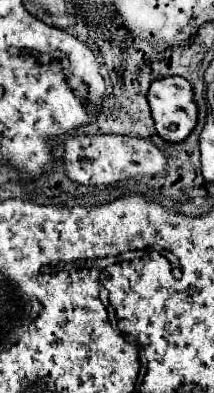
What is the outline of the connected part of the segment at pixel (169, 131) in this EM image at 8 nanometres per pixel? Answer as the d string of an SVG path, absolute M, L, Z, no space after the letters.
M181 76L155 80L147 98L157 134L167 142L183 142L197 124L197 104L191 84Z

